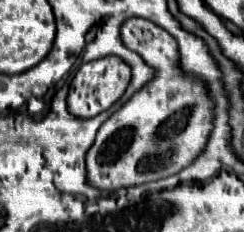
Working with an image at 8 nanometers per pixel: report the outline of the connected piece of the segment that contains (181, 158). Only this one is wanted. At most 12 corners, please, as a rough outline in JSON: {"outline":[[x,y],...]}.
{"outline":[[127,19],[155,69],[87,151],[93,187],[165,179],[207,147],[215,103],[175,39]]}

